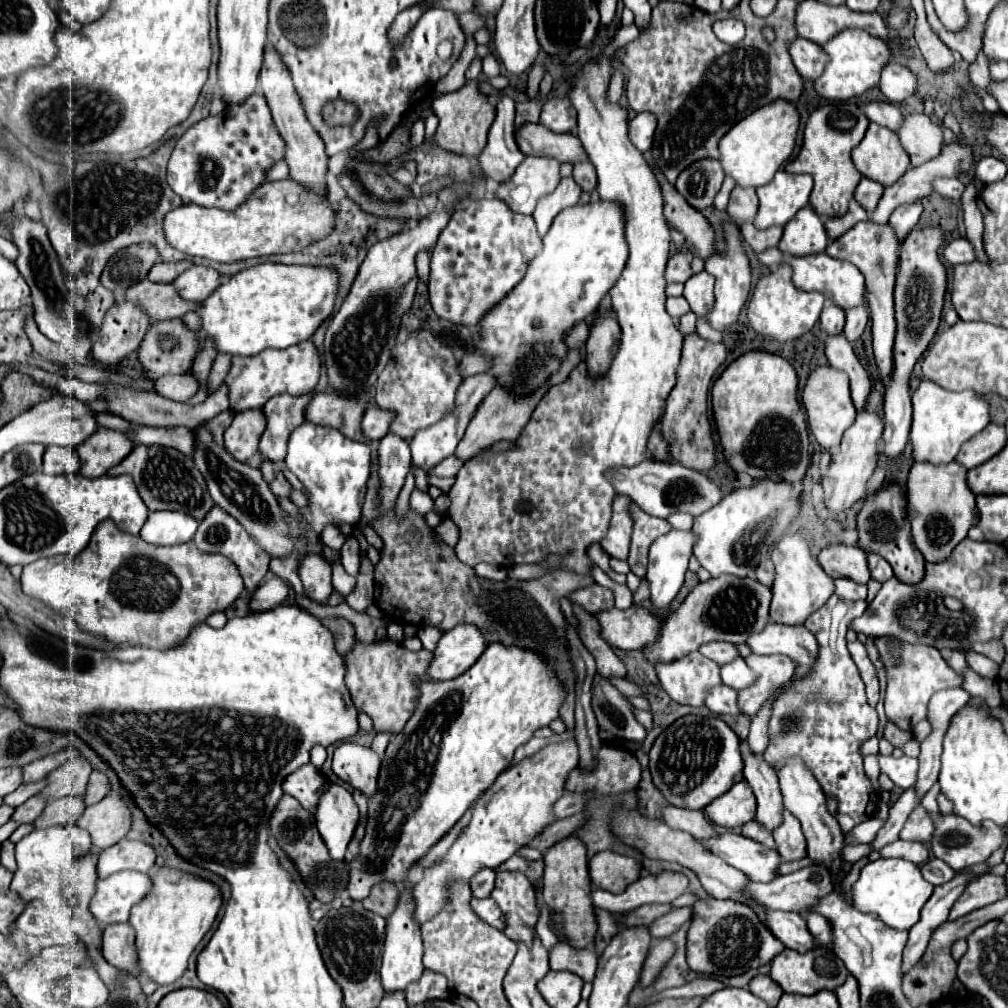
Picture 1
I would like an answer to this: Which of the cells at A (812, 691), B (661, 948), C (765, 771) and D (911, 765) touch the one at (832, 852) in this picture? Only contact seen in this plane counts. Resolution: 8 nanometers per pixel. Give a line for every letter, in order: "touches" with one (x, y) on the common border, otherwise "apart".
A: touches (808, 770)
B: apart
C: touches (780, 789)
D: apart

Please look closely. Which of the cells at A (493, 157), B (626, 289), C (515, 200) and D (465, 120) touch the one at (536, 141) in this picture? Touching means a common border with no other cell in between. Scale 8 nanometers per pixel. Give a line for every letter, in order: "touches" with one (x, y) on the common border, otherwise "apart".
A: touches (517, 144)
B: touches (581, 144)
C: touches (545, 157)
D: apart

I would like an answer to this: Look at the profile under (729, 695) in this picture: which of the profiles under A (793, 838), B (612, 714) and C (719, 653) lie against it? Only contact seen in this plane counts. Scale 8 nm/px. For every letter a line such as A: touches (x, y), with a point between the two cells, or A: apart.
A: apart
B: apart
C: apart

